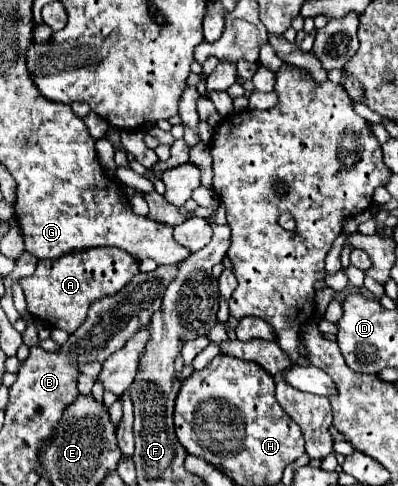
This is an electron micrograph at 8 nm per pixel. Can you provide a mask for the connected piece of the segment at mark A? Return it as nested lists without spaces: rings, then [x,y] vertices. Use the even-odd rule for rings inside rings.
[[[87,249],[53,261],[39,261],[35,273],[23,277],[19,283],[25,293],[27,311],[35,319],[73,333],[85,321],[91,301],[119,293],[137,273],[139,263],[121,249]]]

